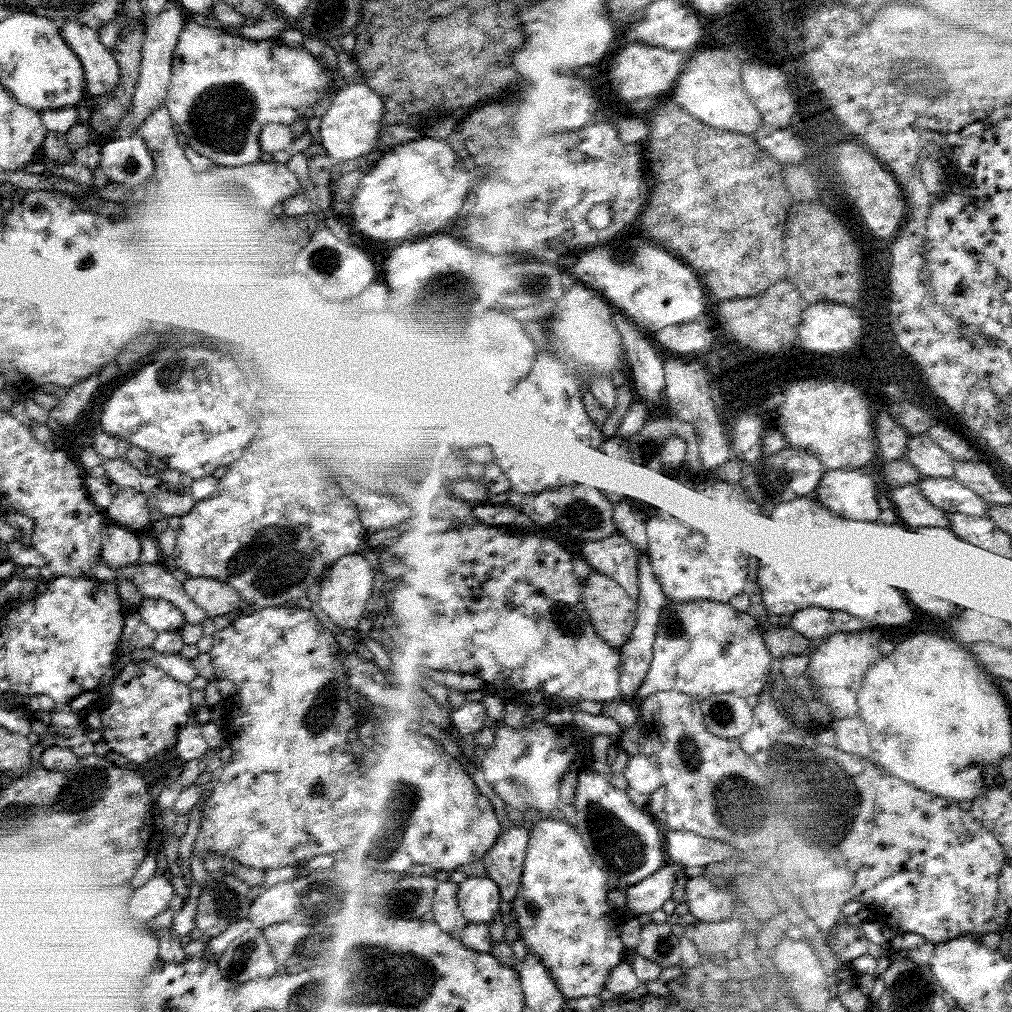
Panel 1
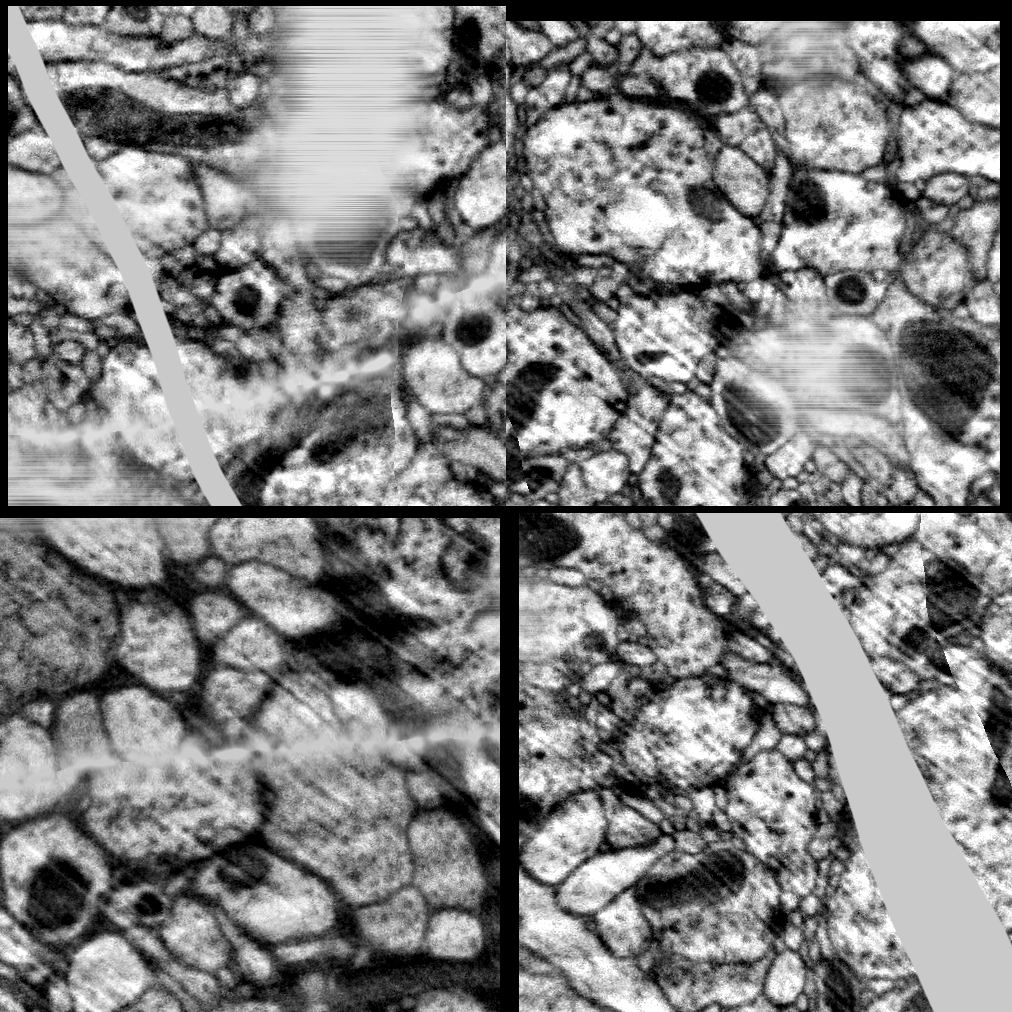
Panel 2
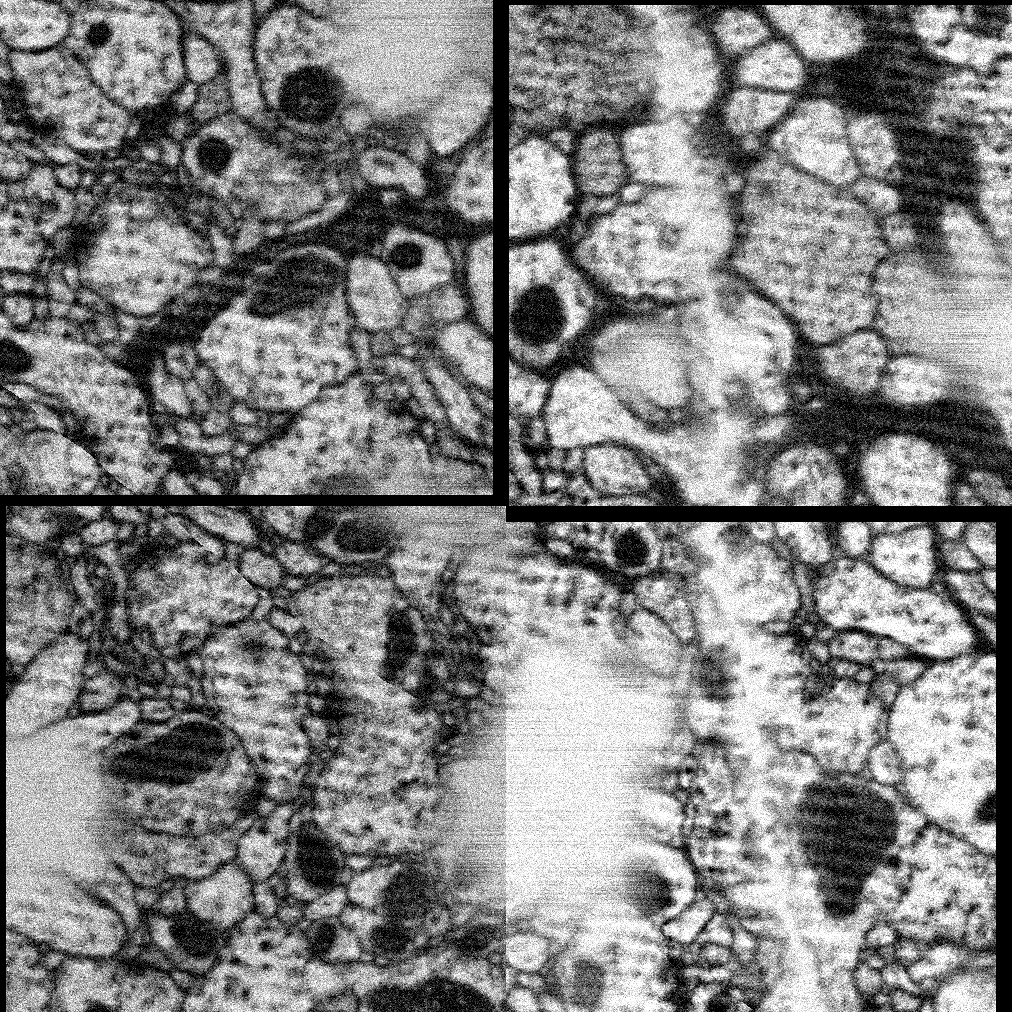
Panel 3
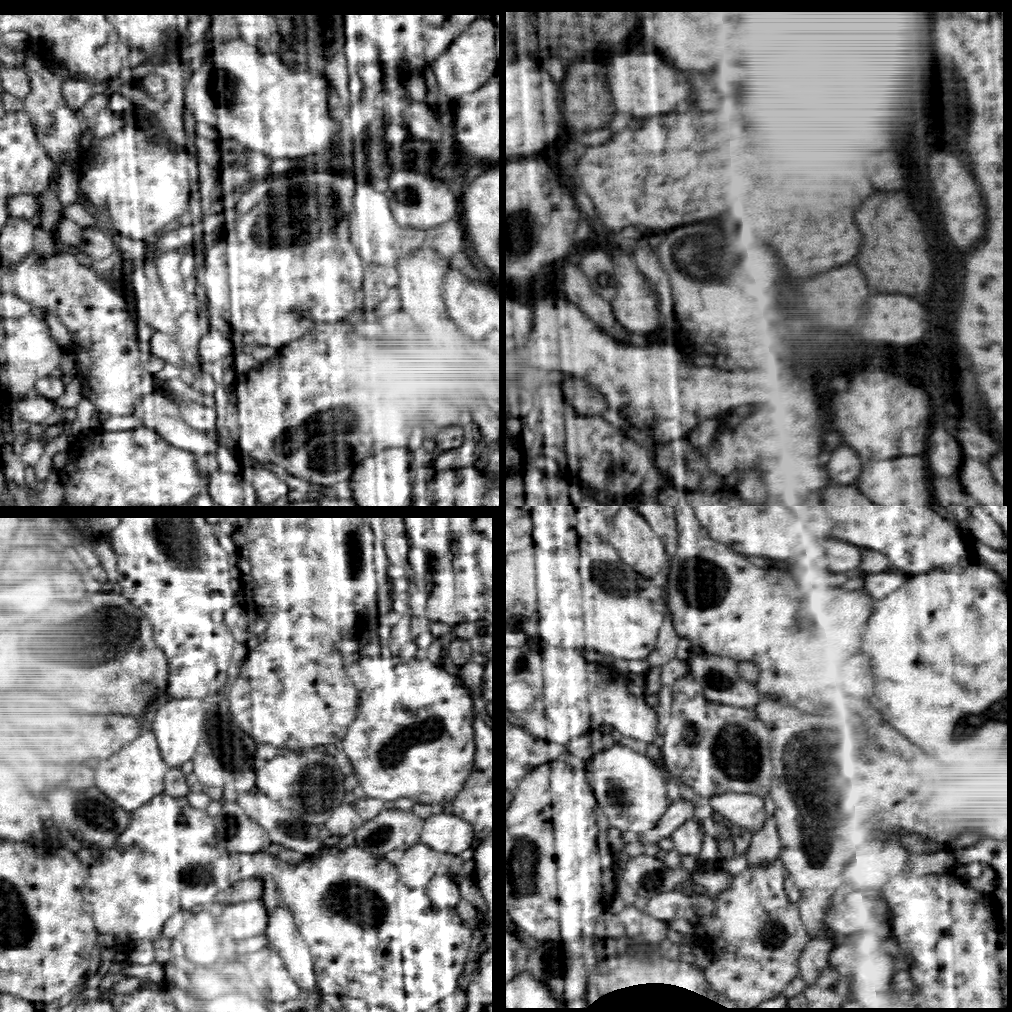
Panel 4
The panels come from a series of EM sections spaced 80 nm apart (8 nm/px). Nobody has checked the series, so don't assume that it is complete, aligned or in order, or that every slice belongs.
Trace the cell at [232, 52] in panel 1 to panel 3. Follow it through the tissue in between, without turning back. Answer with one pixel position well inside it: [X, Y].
[310, 69]

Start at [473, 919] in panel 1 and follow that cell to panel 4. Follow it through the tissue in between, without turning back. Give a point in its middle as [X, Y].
[447, 834]

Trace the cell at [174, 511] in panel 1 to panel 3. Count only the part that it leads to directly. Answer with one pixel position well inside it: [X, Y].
[192, 441]

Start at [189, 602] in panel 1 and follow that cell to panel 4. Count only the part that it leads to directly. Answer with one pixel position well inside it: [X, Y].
[160, 411]

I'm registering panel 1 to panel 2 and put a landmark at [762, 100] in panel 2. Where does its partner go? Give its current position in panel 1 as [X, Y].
[628, 524]

